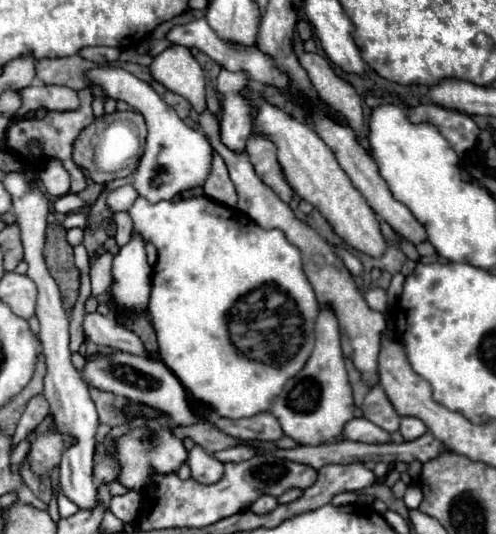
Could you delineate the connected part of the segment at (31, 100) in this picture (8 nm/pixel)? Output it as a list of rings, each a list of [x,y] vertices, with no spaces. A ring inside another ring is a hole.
[[[43,83],[29,85],[21,91],[21,97],[23,97],[23,105],[17,111],[17,119],[39,107],[55,109],[55,111],[71,111],[79,107],[77,91],[63,85],[43,85]]]

